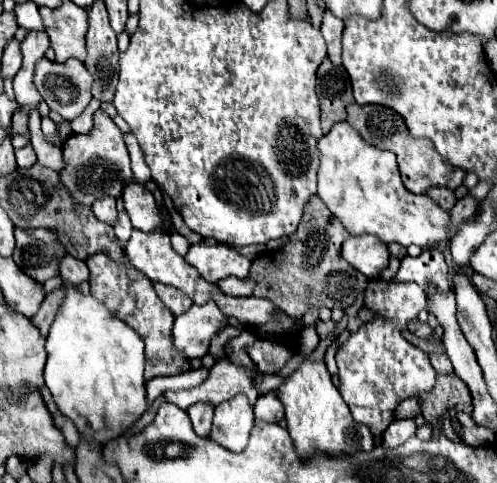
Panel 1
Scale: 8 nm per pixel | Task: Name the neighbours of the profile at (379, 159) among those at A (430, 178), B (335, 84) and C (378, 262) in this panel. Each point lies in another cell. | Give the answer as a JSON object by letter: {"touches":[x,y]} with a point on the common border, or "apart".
{"A":{"touches":[384,149]},"B":{"touches":[333,125]},"C":{"touches":[372,235]}}

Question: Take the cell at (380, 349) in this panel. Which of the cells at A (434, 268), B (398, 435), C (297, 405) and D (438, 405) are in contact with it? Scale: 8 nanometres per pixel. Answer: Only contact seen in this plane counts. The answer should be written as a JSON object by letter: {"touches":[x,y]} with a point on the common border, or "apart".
{"A":{"touches":[410,281]},"B":{"touches":[387,427]},"C":{"touches":[352,414]},"D":{"touches":[428,390]}}

